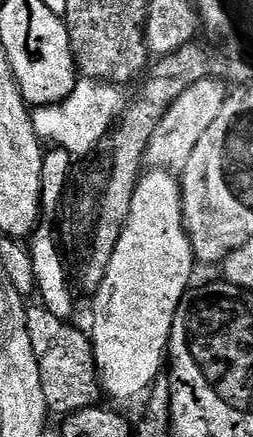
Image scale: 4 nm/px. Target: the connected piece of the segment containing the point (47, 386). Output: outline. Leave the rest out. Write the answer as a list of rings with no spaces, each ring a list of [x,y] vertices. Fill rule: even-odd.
[[[36,306],[36,308],[28,307],[25,312],[26,317],[26,336],[29,338],[30,346],[34,354],[36,362],[38,362],[38,374],[41,376],[41,388],[42,394],[45,396],[45,402],[47,404],[48,411],[55,414],[55,412],[61,413],[61,416],[71,415],[72,412],[77,412],[83,408],[92,407],[96,403],[96,396],[99,395],[99,388],[97,385],[97,373],[95,371],[94,356],[92,354],[92,346],[90,339],[86,335],[83,336],[75,328],[70,328],[68,321],[66,319],[59,319],[53,314],[46,311],[42,306]]]

